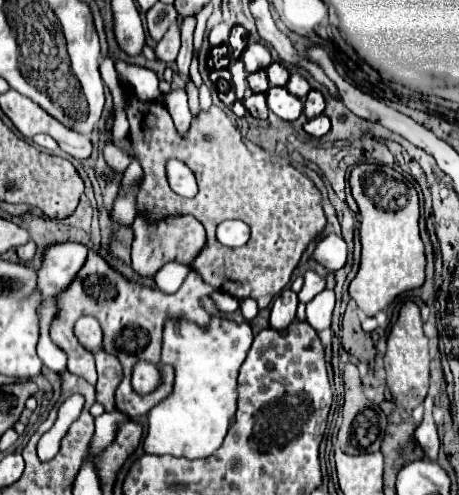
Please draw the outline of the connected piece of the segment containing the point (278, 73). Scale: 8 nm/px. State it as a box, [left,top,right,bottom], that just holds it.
[266,61,290,87]

